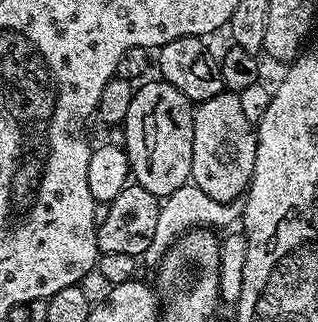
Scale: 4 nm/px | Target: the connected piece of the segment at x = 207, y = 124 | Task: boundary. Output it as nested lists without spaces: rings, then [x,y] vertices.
[[[223,91],[215,98],[200,101],[193,109],[193,153],[191,182],[215,202],[231,204],[246,195],[255,170],[257,133],[255,124],[247,120],[238,93]]]

